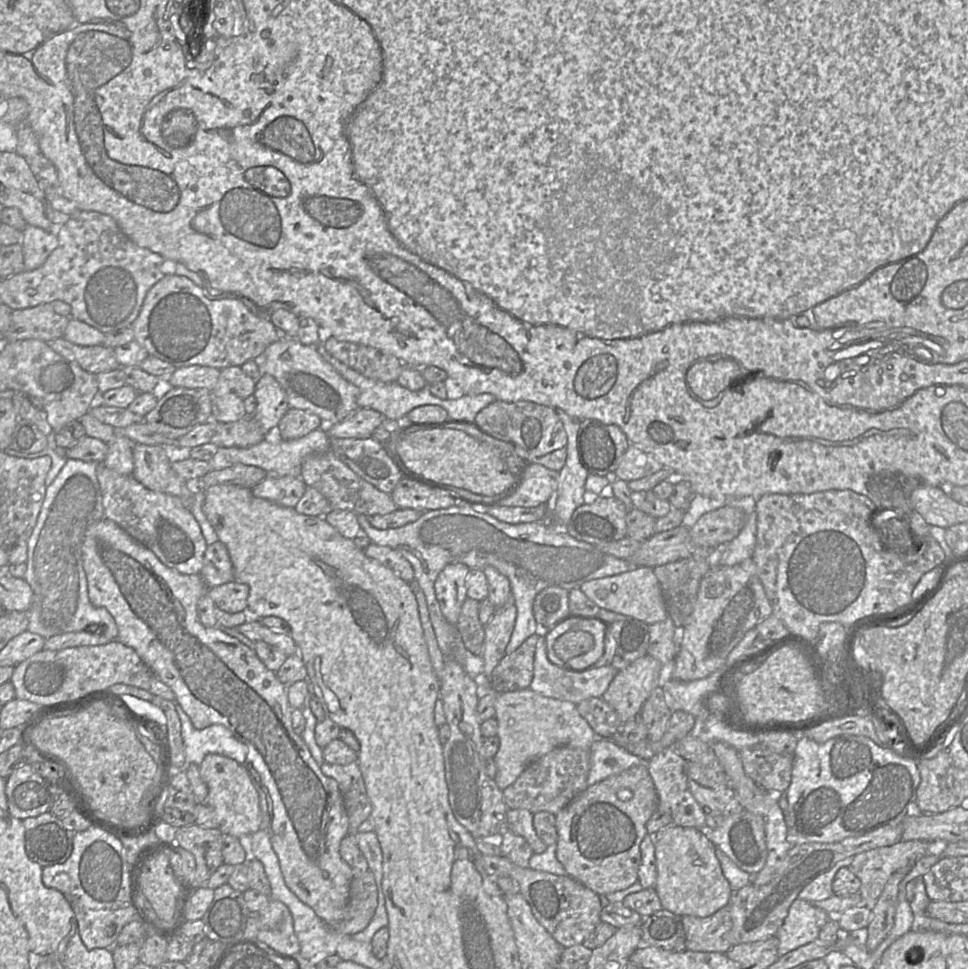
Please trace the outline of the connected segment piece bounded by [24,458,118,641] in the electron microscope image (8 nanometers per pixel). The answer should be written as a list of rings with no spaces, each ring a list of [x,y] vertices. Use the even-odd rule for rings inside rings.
[[[67,458],[59,474],[47,486],[36,525],[27,540],[24,580],[33,591],[31,606],[26,611],[29,620],[27,631],[45,639],[88,630],[103,632],[107,638],[117,641],[118,629],[114,618],[105,608],[95,607],[89,600],[81,552],[87,528],[105,517],[96,476],[97,464]]]

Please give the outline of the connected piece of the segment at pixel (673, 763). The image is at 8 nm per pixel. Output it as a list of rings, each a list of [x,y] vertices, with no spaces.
[[[674,747],[662,750],[646,763],[658,796],[657,811],[670,814],[673,825],[699,829],[706,826],[706,814],[690,792],[685,764],[686,760]]]

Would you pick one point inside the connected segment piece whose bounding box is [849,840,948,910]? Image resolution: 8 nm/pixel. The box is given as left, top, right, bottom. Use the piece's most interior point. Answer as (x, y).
(873, 868)

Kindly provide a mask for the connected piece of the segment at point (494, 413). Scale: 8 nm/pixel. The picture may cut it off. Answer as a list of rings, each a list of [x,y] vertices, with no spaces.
[[[496,399],[478,412],[474,423],[494,438],[512,443],[516,453],[528,463],[541,464],[558,472],[565,465],[567,434],[561,419],[549,406],[527,400],[506,402]]]

